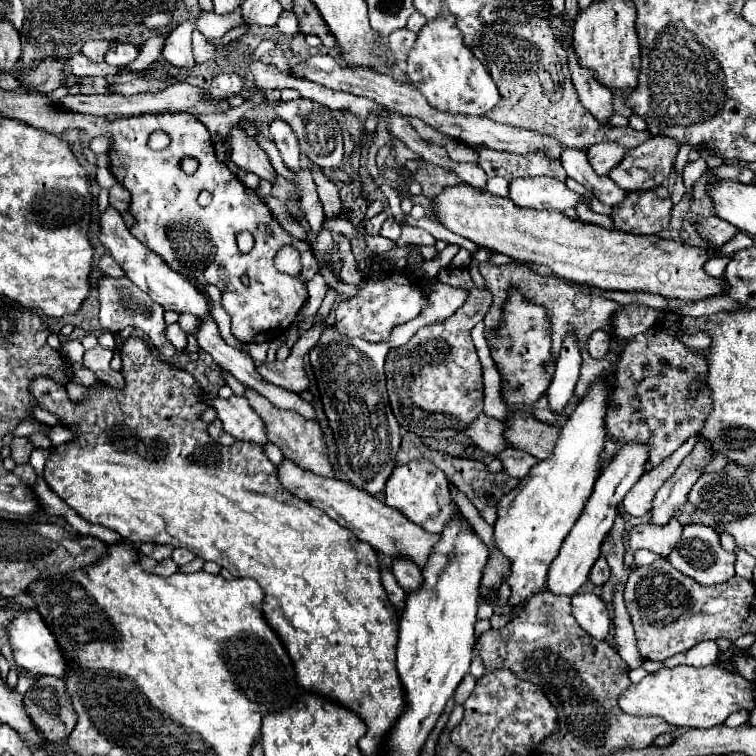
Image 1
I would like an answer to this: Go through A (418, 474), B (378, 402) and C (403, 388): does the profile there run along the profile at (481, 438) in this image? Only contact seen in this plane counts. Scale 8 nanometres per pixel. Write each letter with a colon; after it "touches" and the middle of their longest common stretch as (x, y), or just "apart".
A: apart
B: apart
C: touches (472, 422)

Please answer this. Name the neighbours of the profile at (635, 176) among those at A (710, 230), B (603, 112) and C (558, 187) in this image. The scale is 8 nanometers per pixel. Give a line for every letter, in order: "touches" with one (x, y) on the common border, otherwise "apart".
A: apart
B: apart
C: apart

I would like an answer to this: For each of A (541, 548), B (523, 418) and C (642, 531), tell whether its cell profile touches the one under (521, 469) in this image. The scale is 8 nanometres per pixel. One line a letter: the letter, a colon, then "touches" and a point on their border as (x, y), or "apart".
A: touches (530, 470)
B: touches (525, 451)
C: apart

